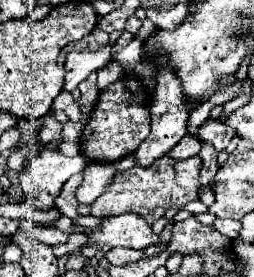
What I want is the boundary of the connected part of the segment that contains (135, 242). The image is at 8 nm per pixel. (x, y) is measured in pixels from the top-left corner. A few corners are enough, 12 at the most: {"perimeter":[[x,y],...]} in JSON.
{"perimeter":[[135,214],[107,216],[88,235],[97,248],[137,248],[157,242]]}

